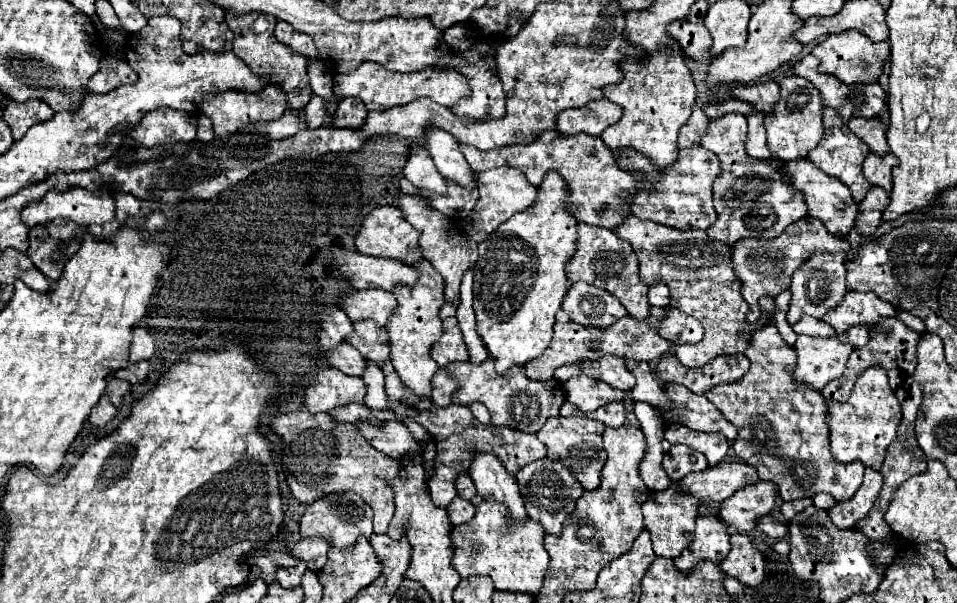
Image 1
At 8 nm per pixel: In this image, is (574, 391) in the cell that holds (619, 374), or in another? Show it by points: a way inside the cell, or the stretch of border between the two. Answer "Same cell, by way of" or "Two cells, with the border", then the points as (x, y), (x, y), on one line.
Two cells, with the border (562, 384), (565, 384), (569, 379), (577, 375), (585, 374), (593, 377), (593, 379), (605, 381), (612, 388), (629, 393)

